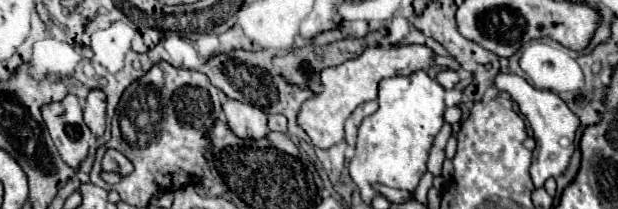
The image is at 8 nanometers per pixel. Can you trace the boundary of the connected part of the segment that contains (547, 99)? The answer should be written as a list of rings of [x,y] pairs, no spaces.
[[[498,73],[494,79],[494,87],[498,91],[506,91],[518,103],[520,113],[528,119],[534,131],[534,139],[536,139],[530,175],[532,175],[534,187],[544,187],[544,181],[548,177],[558,177],[568,167],[568,161],[574,153],[574,137],[576,137],[576,129],[580,127],[580,119],[568,109],[568,105],[556,93],[536,89],[520,75]]]

